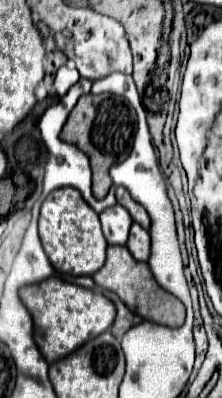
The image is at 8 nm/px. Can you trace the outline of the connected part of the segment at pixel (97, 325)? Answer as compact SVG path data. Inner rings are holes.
M49 277L41 283L25 285L19 291L21 301L29 309L35 323L35 341L47 363L67 357L89 339L107 331L115 319L115 305L103 293L67 283L59 277Z

